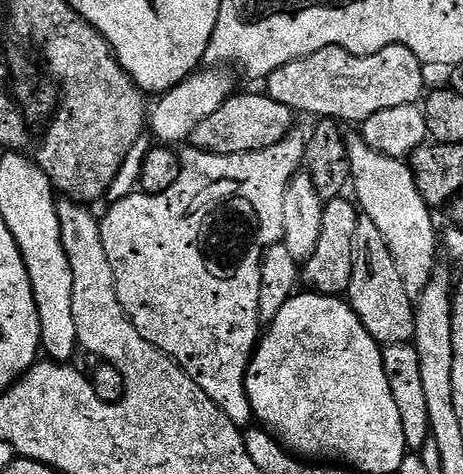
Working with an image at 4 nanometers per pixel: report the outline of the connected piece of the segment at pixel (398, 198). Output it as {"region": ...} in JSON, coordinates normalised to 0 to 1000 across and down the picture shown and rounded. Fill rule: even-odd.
{"region":[[[780,293],[749,295],[747,327],[756,338],[756,382],[760,399],[765,390],[769,430],[786,456],[812,470],[821,496],[829,496],[829,513],[847,530],[855,572],[864,572],[881,622],[901,631],[929,595],[929,578],[940,574],[937,532],[950,525],[950,492],[937,485],[931,435],[907,411],[894,363],[875,338],[829,327]]]}

